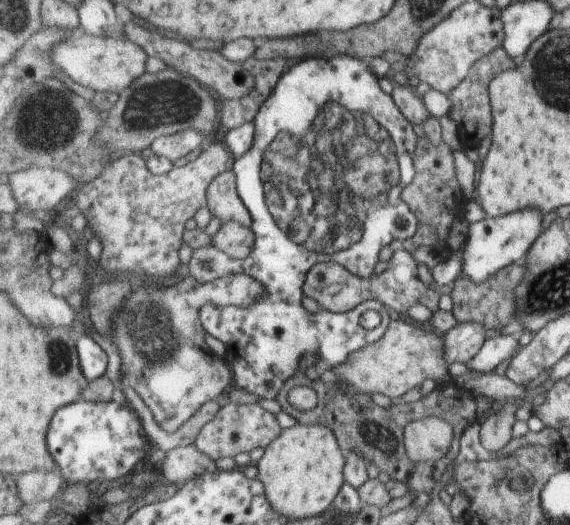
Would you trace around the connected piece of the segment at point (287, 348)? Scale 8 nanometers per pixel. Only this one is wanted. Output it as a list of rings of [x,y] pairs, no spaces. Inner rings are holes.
[[[326,53],[309,56],[303,58],[300,63],[291,66],[279,79],[278,84],[275,86],[274,91],[270,97],[263,103],[259,109],[256,119],[256,135],[253,146],[234,164],[235,174],[238,176],[238,191],[252,214],[252,229],[256,236],[256,243],[252,253],[246,259],[234,259],[227,253],[224,253],[220,248],[211,244],[198,248],[193,252],[190,262],[187,264],[189,274],[195,277],[199,282],[210,283],[215,278],[223,278],[223,262],[229,262],[237,268],[236,274],[245,274],[252,276],[263,284],[266,291],[266,299],[271,302],[271,306],[255,306],[249,305],[245,307],[245,318],[217,318],[223,316],[223,312],[219,312],[219,307],[216,305],[204,305],[201,312],[202,325],[206,329],[208,335],[213,335],[215,338],[221,339],[228,346],[227,360],[234,372],[234,386],[239,386],[247,390],[249,393],[258,395],[261,398],[275,399],[279,396],[281,388],[285,386],[285,382],[289,378],[295,376],[297,368],[299,368],[299,360],[303,358],[303,354],[307,352],[317,352],[319,356],[307,356],[307,360],[303,360],[303,367],[299,368],[299,374],[302,372],[311,380],[319,380],[325,372],[333,371],[342,364],[345,364],[354,352],[361,351],[362,348],[369,347],[373,343],[379,342],[387,334],[387,330],[391,324],[391,316],[387,306],[379,301],[363,301],[359,306],[353,310],[344,313],[334,313],[333,311],[321,308],[318,312],[309,312],[303,306],[304,284],[306,283],[307,275],[310,270],[319,263],[333,261],[341,266],[344,266],[349,272],[360,277],[371,277],[373,270],[377,266],[377,258],[379,252],[385,246],[394,247],[399,240],[409,237],[416,238],[416,232],[419,226],[419,216],[413,212],[412,208],[406,204],[402,199],[402,192],[405,186],[411,184],[416,177],[417,171],[414,163],[414,154],[418,146],[418,136],[413,130],[412,122],[400,111],[398,104],[394,101],[392,94],[387,94],[381,86],[379,86],[378,74],[372,69],[368,61],[363,59],[347,56],[328,56]],[[367,310],[375,310],[381,316],[381,322],[374,329],[368,330],[361,326],[361,318]]]

